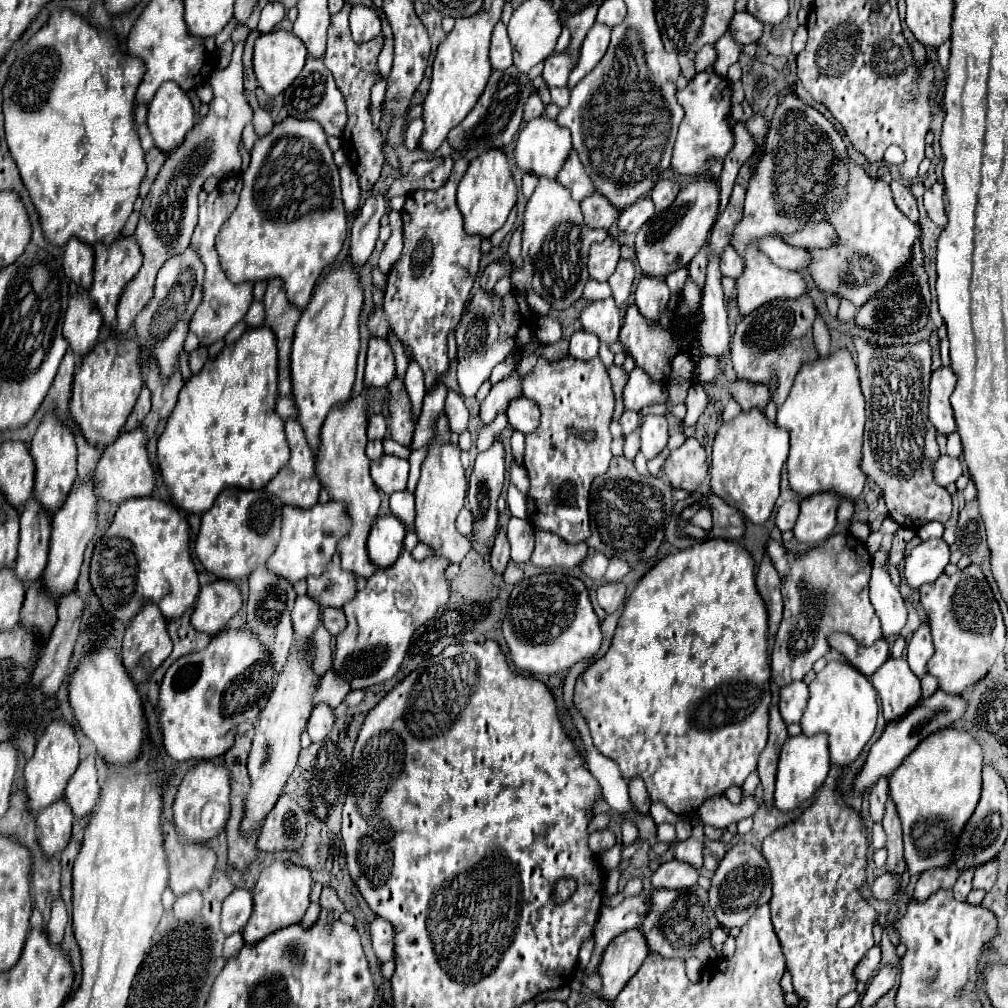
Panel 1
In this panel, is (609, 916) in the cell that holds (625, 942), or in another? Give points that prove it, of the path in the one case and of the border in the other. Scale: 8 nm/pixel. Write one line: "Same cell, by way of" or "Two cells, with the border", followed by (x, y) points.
Two cells, with the border (597, 969), (601, 961), (601, 954), (610, 944), (610, 941), (624, 931), (638, 928)

